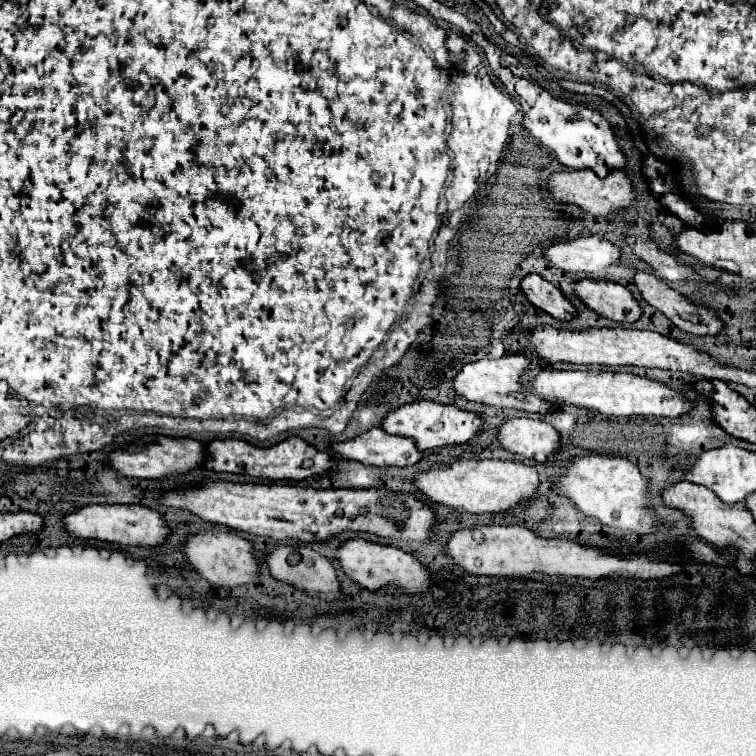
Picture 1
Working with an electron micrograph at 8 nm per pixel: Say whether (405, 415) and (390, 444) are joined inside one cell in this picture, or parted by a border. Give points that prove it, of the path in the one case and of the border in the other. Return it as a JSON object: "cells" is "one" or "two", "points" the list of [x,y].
{"cells":"two","points":[[380,427],[389,435],[400,435],[413,439],[417,449],[422,452]]}

